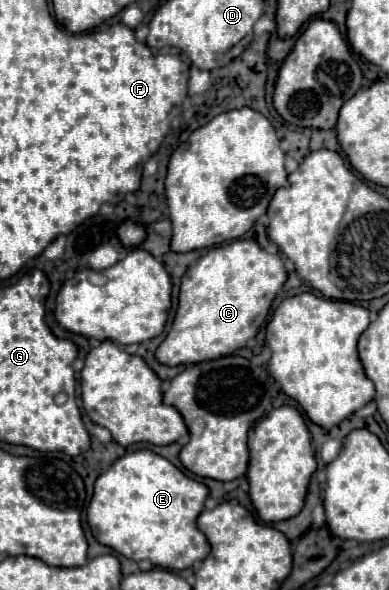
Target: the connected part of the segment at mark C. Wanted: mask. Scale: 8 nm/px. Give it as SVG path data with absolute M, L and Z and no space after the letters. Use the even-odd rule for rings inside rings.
M252 238L236 239L209 249L182 278L180 306L168 336L156 350L158 362L180 366L230 356L260 332L286 278L288 272L282 258L268 254Z

